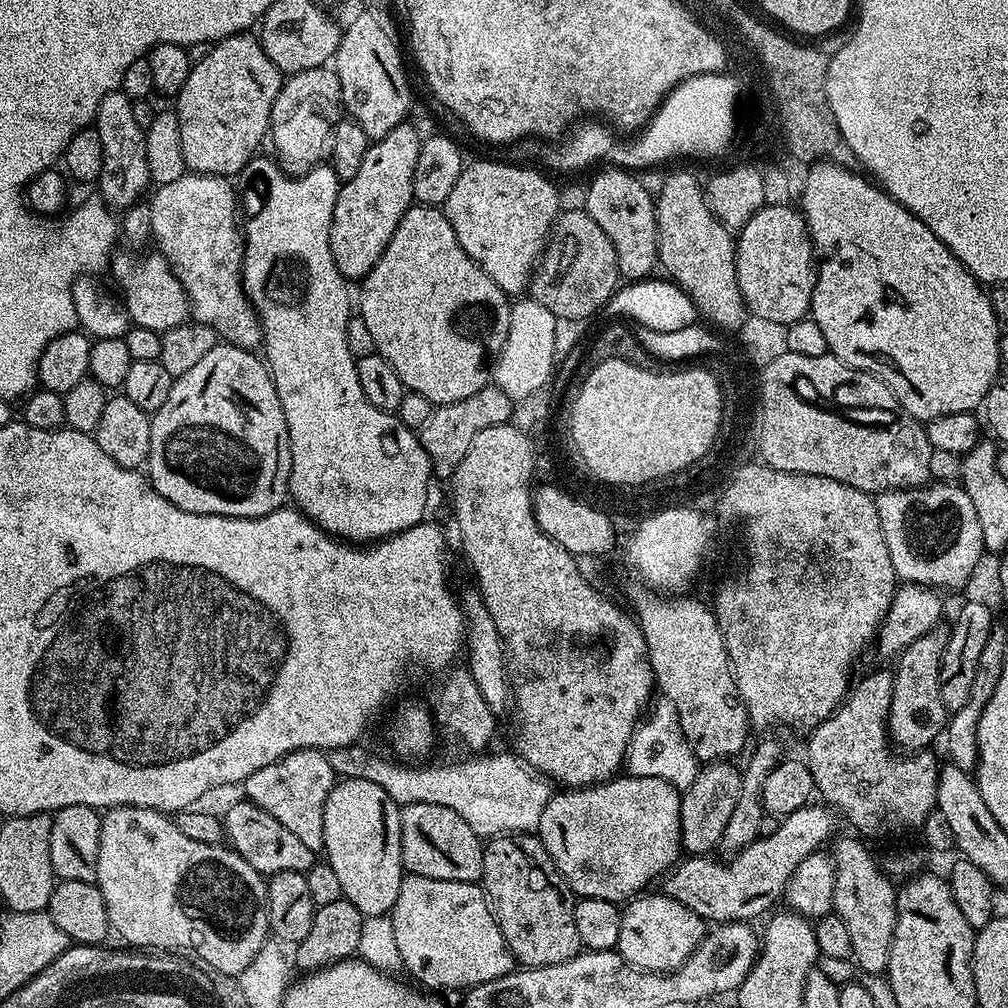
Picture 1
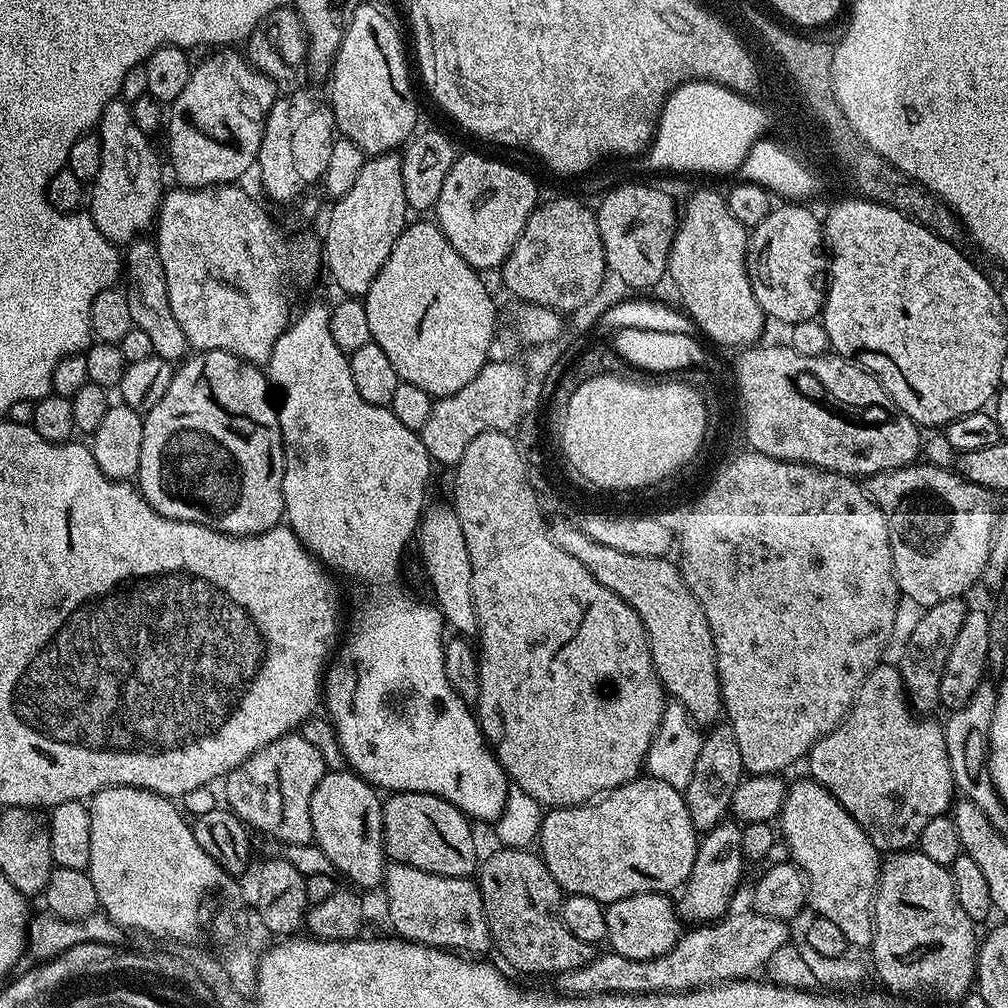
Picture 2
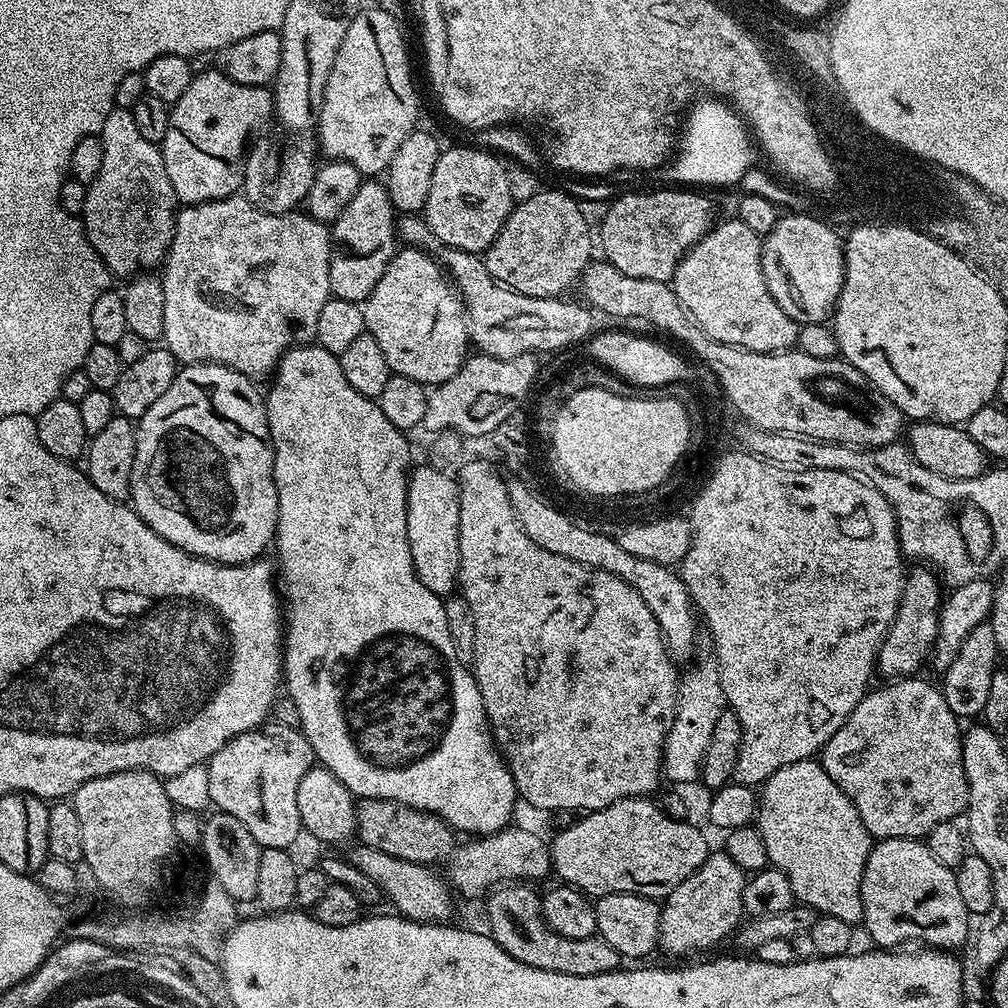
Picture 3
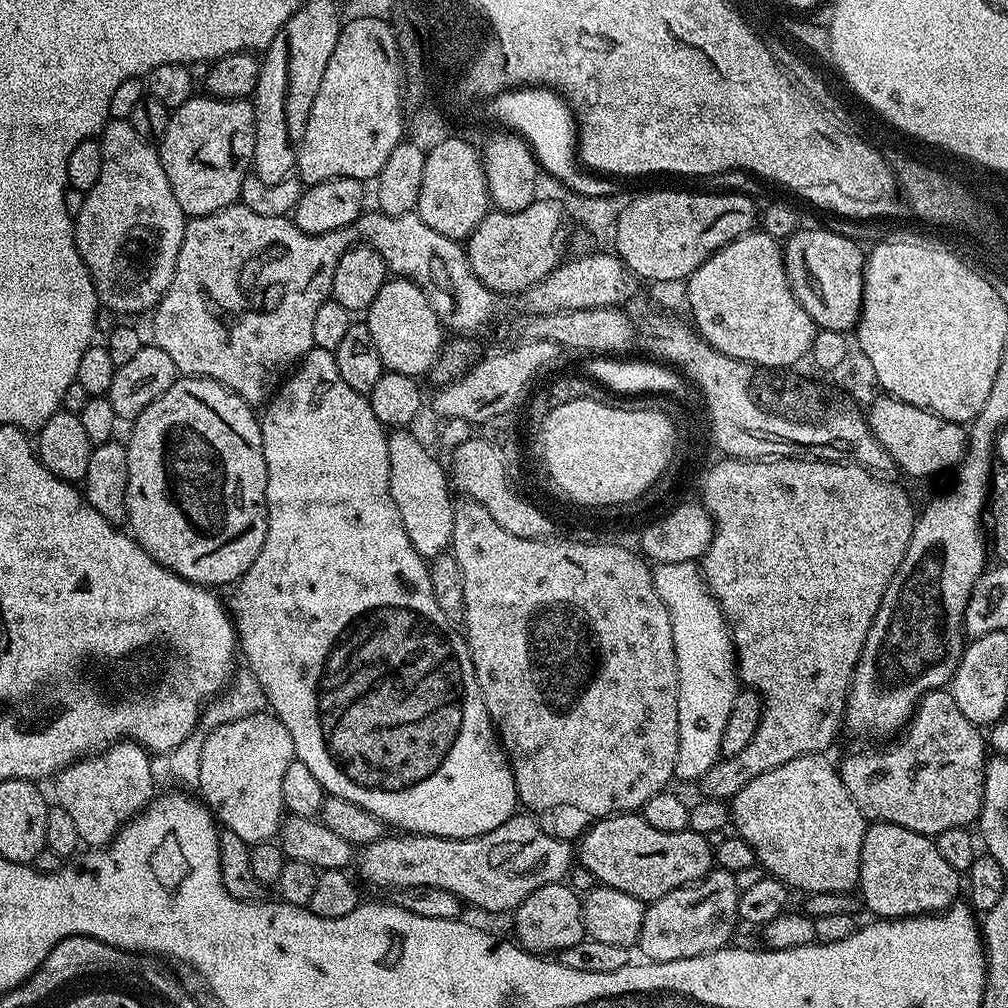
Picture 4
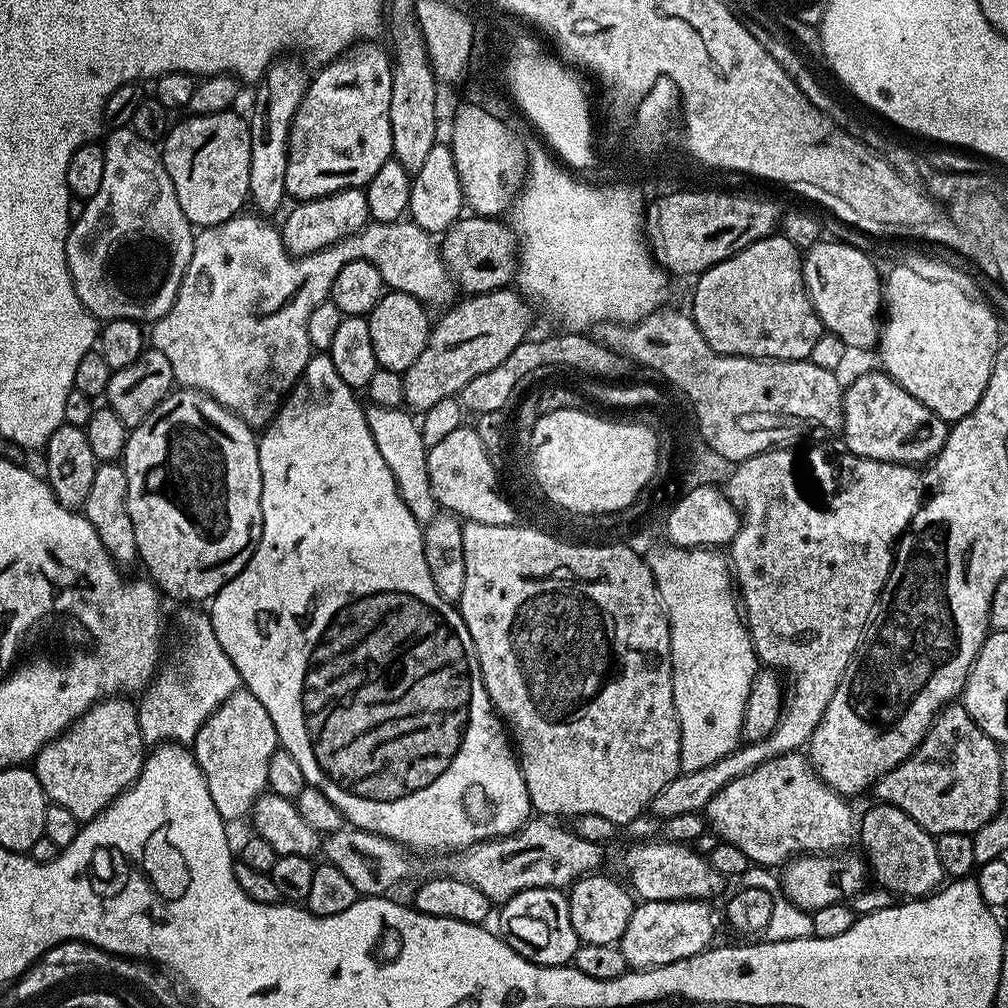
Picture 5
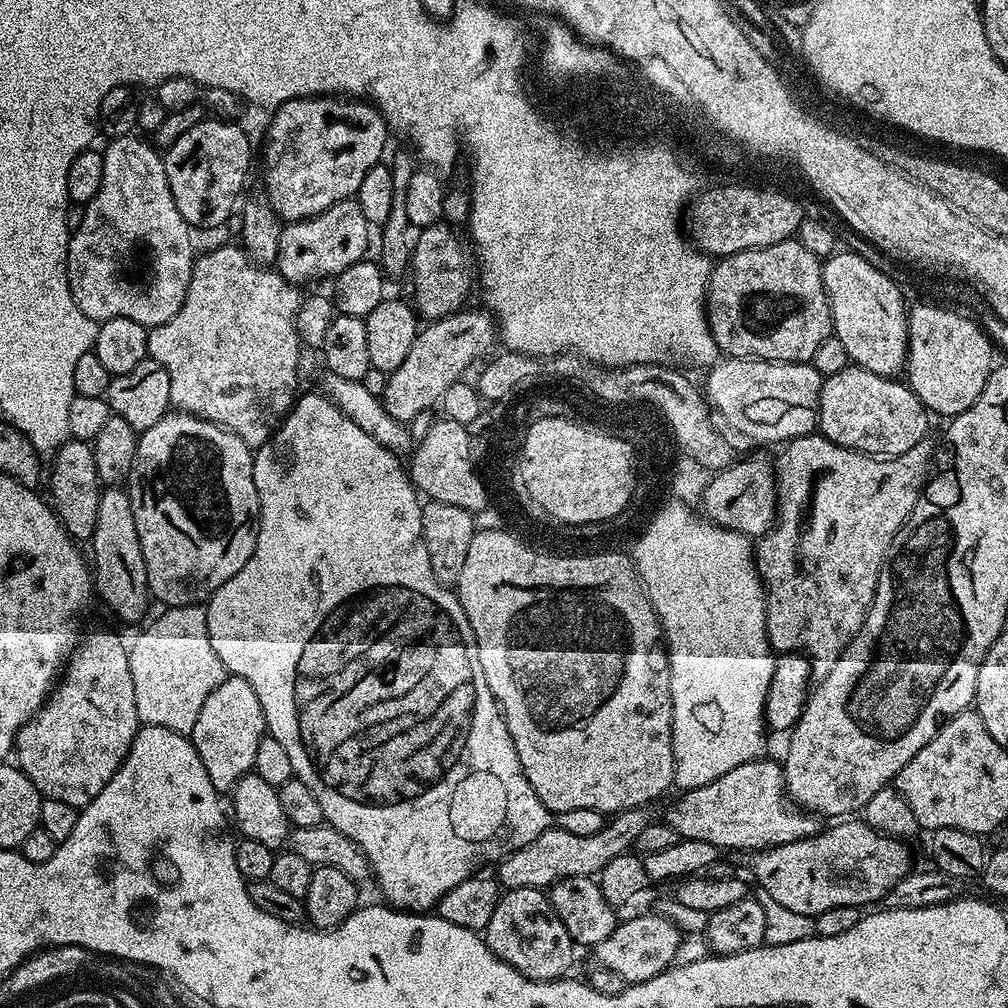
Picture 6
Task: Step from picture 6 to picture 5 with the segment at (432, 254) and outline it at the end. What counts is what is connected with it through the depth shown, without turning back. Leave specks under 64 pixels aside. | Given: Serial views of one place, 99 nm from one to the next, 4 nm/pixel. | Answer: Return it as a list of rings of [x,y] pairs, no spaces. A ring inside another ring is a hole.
[[[468,214],[443,233],[438,244],[440,256],[461,293],[493,292],[513,283],[518,263],[518,237],[502,221],[500,218]]]

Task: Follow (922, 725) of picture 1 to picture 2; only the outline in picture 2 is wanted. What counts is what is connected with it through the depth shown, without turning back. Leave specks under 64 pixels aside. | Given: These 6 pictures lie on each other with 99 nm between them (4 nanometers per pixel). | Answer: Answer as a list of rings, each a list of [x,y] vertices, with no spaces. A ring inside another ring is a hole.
[[[963,599],[938,602],[933,608],[923,609],[919,614],[920,621],[912,628],[908,641],[904,644],[904,653],[898,659],[900,677],[904,683],[904,691],[908,693],[908,703],[917,713],[932,714],[935,708],[941,707],[940,687],[942,686],[942,670],[946,666],[946,658],[950,654],[950,646],[954,646],[954,638],[958,638],[958,630],[962,630],[966,605]]]

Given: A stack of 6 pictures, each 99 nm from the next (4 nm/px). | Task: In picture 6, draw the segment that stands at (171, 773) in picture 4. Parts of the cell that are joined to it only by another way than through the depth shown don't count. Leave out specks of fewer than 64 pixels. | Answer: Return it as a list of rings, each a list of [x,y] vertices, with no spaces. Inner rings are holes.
[[[165,607],[164,613],[130,644],[128,665],[134,678],[134,706],[141,725],[162,726],[166,730],[190,734],[210,690],[217,688],[226,669],[210,646],[208,613],[203,607]]]

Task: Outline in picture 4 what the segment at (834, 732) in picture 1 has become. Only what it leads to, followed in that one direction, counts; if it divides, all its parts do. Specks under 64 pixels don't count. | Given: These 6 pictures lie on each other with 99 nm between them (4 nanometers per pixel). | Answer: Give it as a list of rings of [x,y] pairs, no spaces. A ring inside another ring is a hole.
[[[951,691],[927,692],[889,752],[850,753],[844,761],[839,761],[840,777],[850,798],[854,798],[858,810],[862,810],[864,819],[869,822],[906,826],[906,830],[933,838],[942,834],[942,830],[968,828],[979,821],[982,806],[986,740],[980,732],[981,729],[958,710]]]

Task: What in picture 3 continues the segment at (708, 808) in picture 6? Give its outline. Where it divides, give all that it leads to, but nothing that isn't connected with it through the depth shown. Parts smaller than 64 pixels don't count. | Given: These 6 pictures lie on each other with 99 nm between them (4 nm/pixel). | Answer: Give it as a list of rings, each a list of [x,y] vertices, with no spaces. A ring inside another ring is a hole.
[[[819,759],[790,762],[790,766],[782,766],[782,770],[770,774],[758,792],[754,827],[762,834],[769,865],[782,870],[782,874],[790,878],[790,890],[799,903],[814,909],[819,915],[842,918],[842,922],[853,926],[863,921],[862,874],[874,841],[866,826],[862,826],[862,818],[858,818],[854,802],[850,802],[838,782],[826,774]]]

